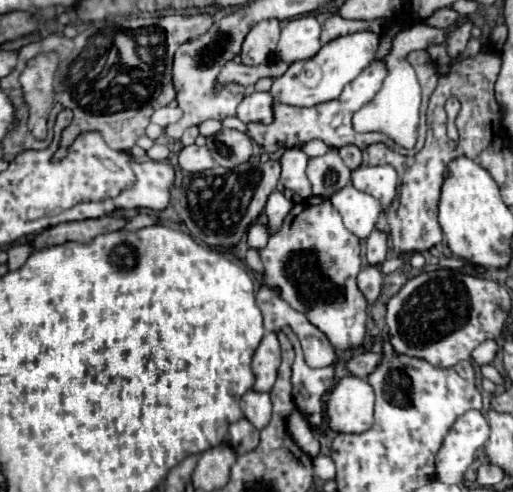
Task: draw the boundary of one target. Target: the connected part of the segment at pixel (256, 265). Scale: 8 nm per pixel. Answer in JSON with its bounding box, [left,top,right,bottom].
[245,248,264,274]

